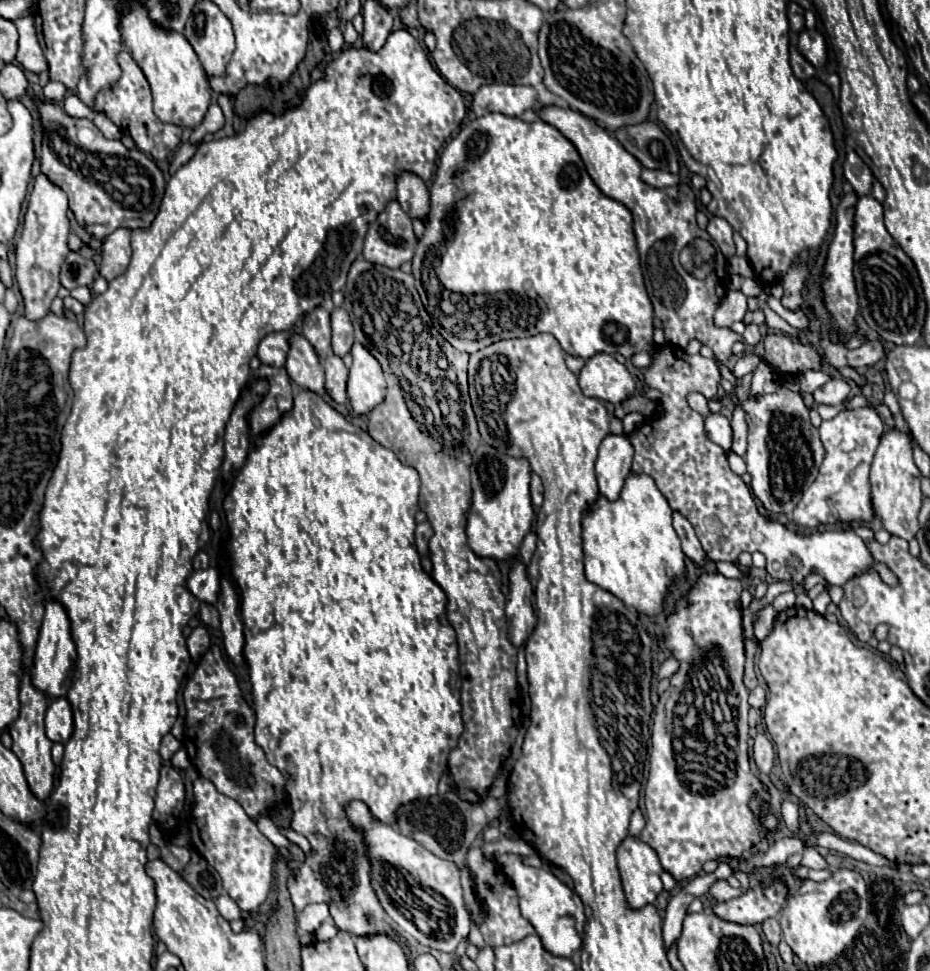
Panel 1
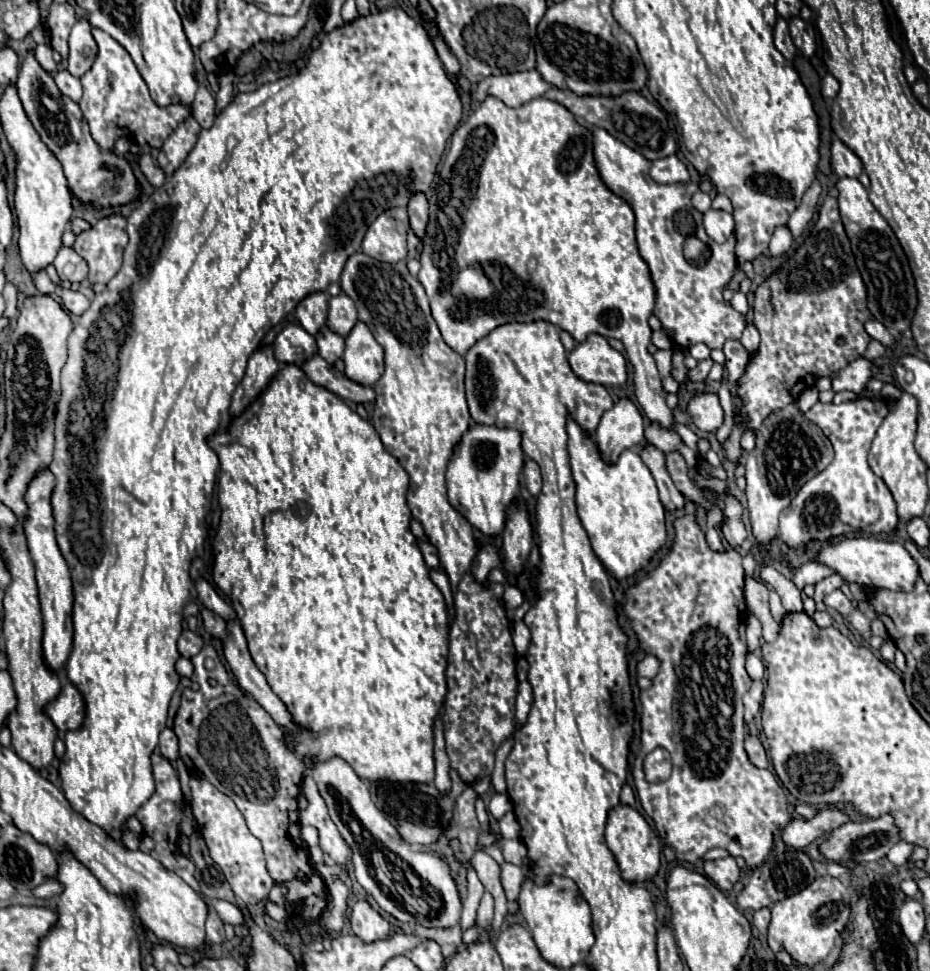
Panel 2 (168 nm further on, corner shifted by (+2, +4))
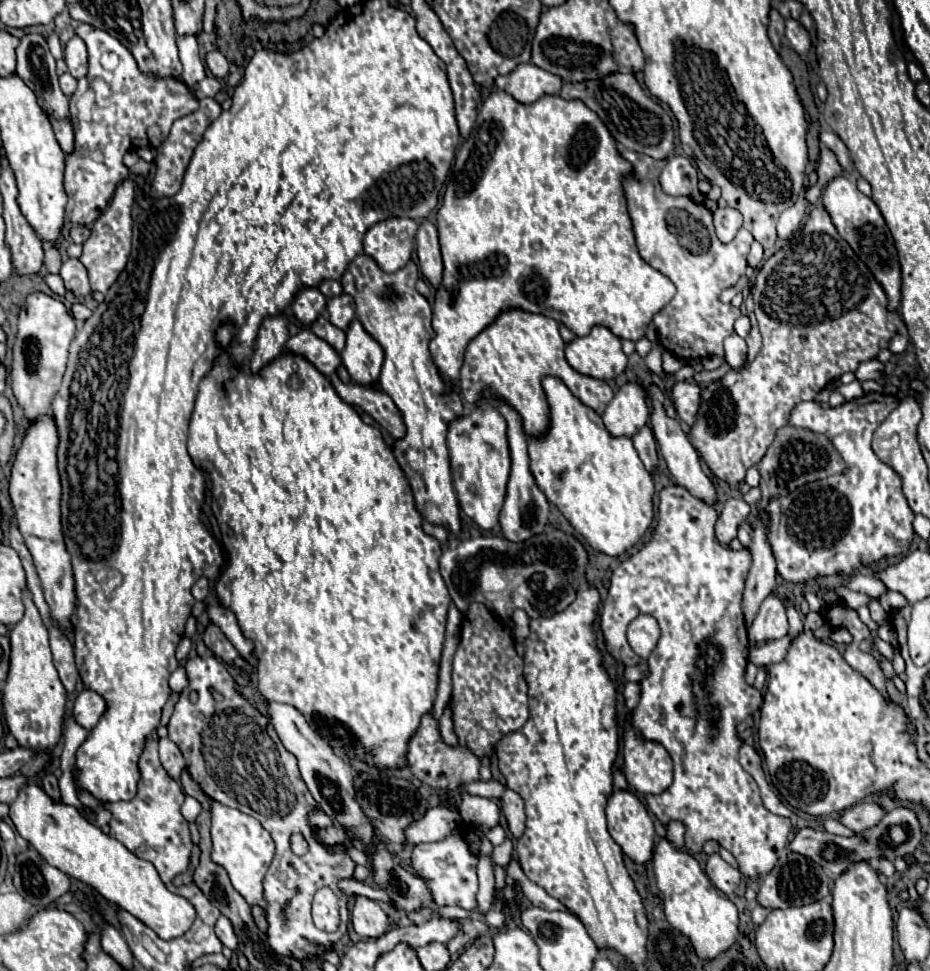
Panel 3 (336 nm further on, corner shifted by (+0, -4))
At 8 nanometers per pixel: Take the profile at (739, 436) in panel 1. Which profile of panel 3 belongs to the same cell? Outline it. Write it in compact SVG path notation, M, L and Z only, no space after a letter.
M731 334L725 340L725 362L733 368L739 370L745 364L747 358L747 344L743 338L739 338L737 334Z

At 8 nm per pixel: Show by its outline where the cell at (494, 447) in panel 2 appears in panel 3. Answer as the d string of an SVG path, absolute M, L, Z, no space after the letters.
M487 400L473 410L469 416L461 416L451 422L447 434L451 474L461 510L483 530L491 530L499 522L503 508L507 480L511 472L511 452L507 442L507 422Z

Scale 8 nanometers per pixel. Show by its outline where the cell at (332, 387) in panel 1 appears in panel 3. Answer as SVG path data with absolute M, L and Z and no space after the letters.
M319 316L317 320L315 320L315 324L311 326L311 332L315 334L315 336L319 336L321 340L325 340L337 354L343 350L343 346L345 346L345 332L343 330L339 330L337 326L333 326L329 320L327 320L327 316Z

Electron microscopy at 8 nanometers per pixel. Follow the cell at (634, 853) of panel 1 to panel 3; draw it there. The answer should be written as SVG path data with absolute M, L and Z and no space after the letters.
M615 790L607 802L609 834L635 864L647 864L655 848L655 828L647 808L631 792Z

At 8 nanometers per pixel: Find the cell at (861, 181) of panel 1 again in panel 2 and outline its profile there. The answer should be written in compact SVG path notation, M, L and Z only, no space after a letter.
M833 136L831 142L831 166L839 178L857 178L863 172L861 160L855 156L853 150L849 150L839 138Z

